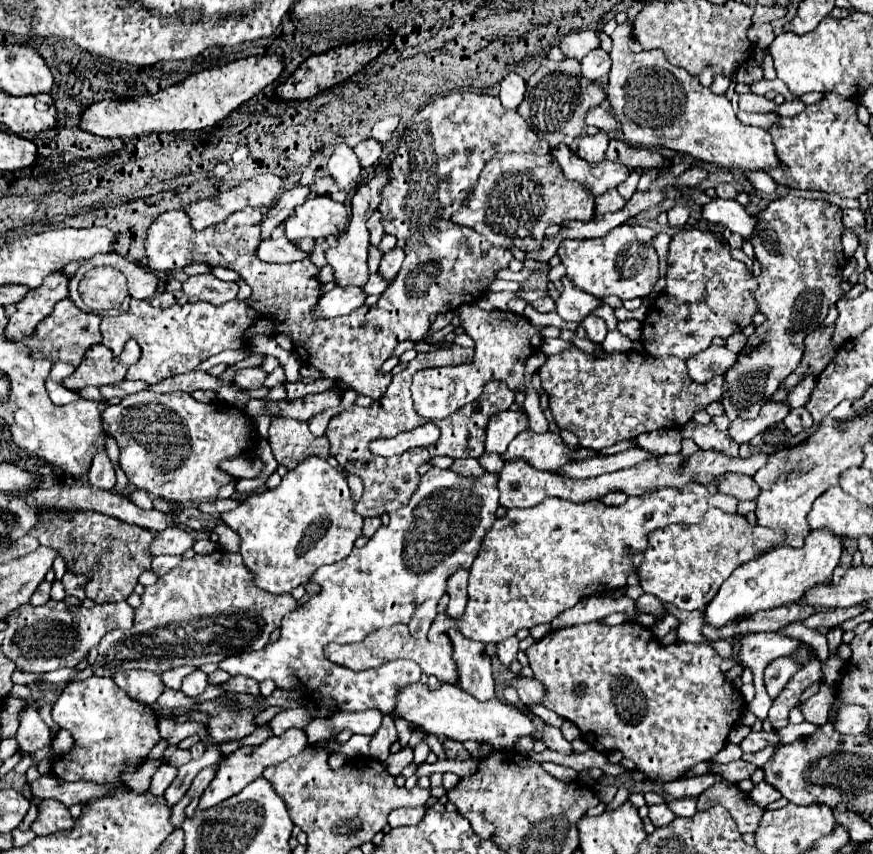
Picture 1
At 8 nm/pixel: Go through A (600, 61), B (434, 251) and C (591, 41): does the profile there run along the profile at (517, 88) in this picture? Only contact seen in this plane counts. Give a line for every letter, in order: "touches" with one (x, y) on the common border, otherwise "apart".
A: apart
B: touches (505, 106)
C: apart

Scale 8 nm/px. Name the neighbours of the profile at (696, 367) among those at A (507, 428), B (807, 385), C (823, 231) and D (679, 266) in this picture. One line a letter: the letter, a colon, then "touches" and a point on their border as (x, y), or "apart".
A: apart
B: apart
C: touches (731, 366)
D: touches (698, 352)

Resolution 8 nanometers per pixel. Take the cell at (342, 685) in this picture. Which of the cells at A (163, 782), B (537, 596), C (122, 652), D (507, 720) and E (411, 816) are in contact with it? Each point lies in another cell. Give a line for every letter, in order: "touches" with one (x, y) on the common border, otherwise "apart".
A: apart
B: touches (481, 543)
C: touches (242, 652)
D: touches (399, 691)
E: apart

